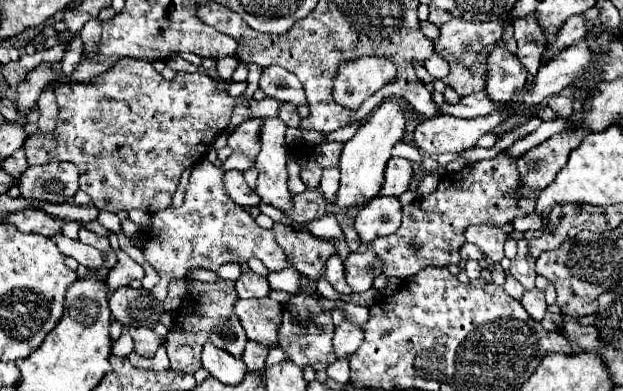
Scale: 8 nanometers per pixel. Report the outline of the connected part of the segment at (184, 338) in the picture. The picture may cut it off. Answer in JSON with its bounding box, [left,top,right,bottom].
[167,280,249,374]

